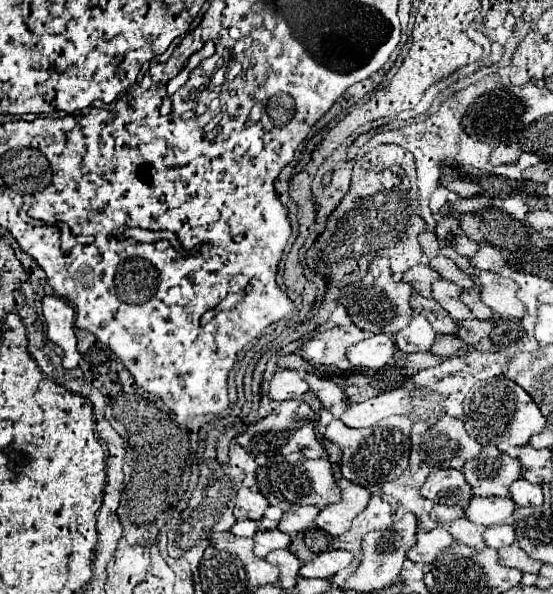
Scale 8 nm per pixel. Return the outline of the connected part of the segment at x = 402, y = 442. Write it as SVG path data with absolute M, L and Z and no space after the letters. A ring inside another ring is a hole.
M389 416L371 428L359 430L347 428L341 420L331 420L323 436L341 448L341 476L353 484L367 488L373 482L391 482L401 476L409 464L409 432L411 422L405 416Z

